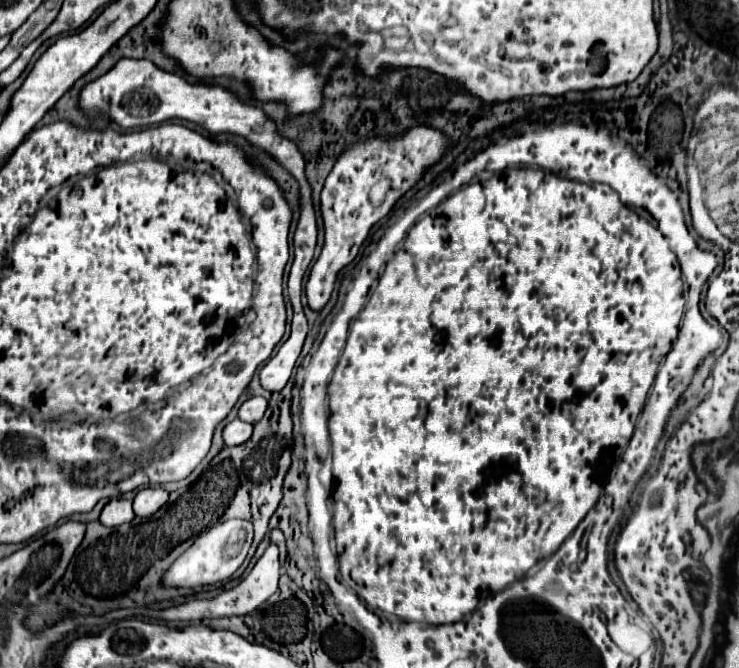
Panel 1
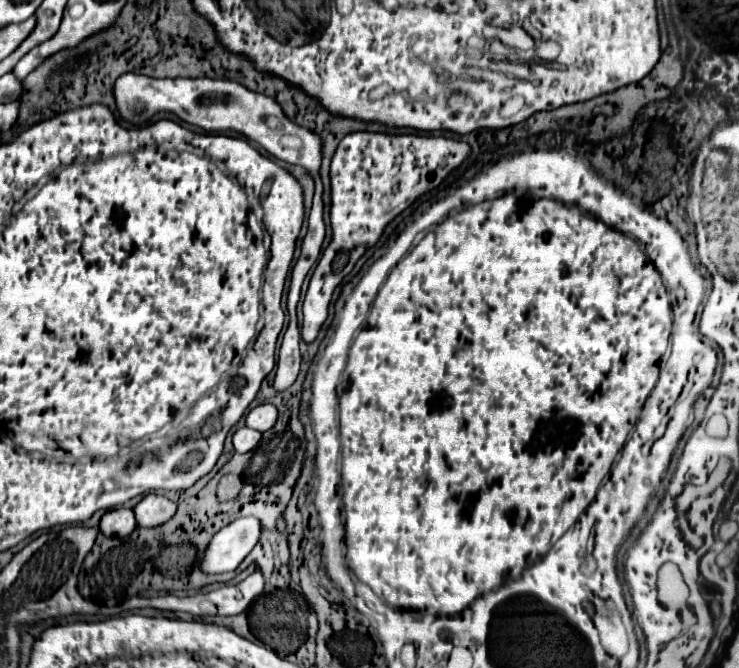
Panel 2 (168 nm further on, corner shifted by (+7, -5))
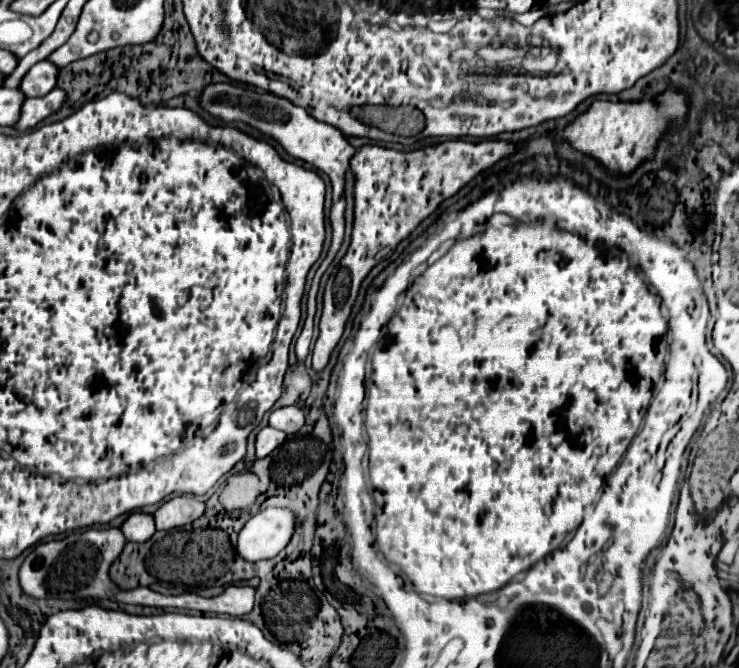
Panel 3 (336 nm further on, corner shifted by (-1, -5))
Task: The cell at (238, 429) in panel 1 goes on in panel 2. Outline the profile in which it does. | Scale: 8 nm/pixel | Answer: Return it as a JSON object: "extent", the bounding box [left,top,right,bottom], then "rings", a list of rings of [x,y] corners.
{"extent":[232,428,262,454],"rings":[[[240,428],[236,430],[232,442],[234,442],[234,448],[238,454],[244,454],[244,452],[252,452],[258,442],[262,440],[262,432],[258,430],[252,430],[252,428]]]}

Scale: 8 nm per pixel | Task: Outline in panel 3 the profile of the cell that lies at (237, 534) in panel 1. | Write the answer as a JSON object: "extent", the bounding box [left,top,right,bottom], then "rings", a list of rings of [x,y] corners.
{"extent":[236,508,296,562],"rings":[[[266,508],[252,516],[238,534],[236,554],[246,562],[274,558],[292,536],[296,516],[284,508]]]}

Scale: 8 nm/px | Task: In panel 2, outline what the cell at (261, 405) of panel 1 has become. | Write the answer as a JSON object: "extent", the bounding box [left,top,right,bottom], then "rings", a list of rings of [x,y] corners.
{"extent":[246,404,278,432],"rings":[[[260,404],[246,414],[246,426],[260,432],[274,428],[276,420],[278,420],[278,410],[274,404]]]}

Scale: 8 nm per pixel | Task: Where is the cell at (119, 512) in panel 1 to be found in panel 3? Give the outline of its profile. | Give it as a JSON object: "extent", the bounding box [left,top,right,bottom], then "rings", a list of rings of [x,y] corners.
{"extent":[120,512,154,542],"rings":[[[132,512],[124,524],[120,526],[122,534],[126,536],[128,542],[146,542],[154,532],[154,518],[152,514],[144,514],[144,512]]]}

